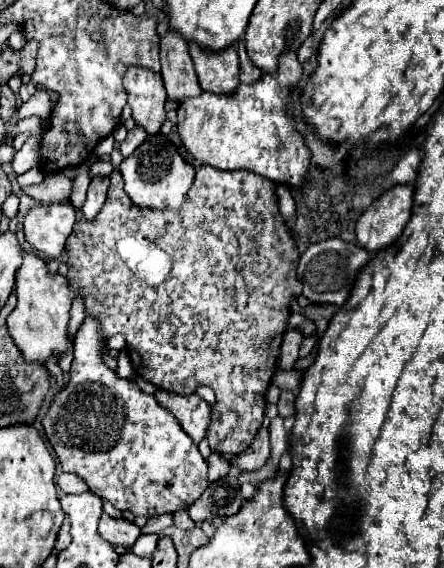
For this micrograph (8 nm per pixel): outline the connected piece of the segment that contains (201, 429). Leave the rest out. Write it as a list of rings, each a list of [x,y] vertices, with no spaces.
[[[163,389],[155,391],[155,399],[177,417],[183,431],[197,445],[205,439],[205,431],[211,423],[211,405],[205,399],[199,395],[175,395]]]

